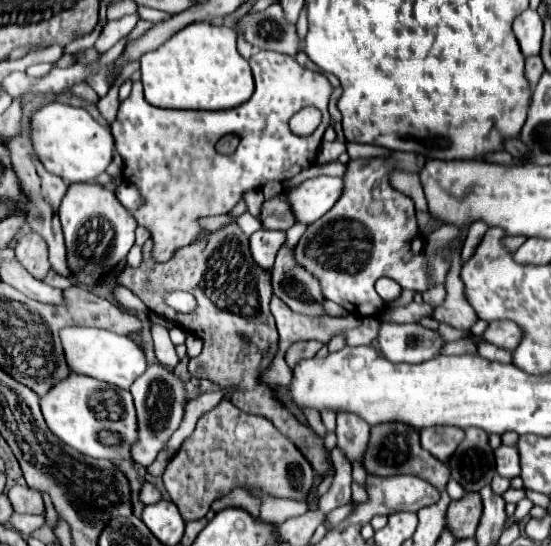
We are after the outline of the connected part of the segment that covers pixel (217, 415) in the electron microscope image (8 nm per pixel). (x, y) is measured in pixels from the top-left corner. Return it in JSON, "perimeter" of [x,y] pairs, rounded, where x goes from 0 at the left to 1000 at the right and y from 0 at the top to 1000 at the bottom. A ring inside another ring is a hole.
{"perimeter":[[[403,731],[359,767],[352,793],[309,841],[294,877],[330,951],[352,954],[381,936],[385,918],[443,888],[465,888],[501,910],[555,918],[570,888],[570,863],[548,830],[483,764],[443,756],[414,731]]]}

